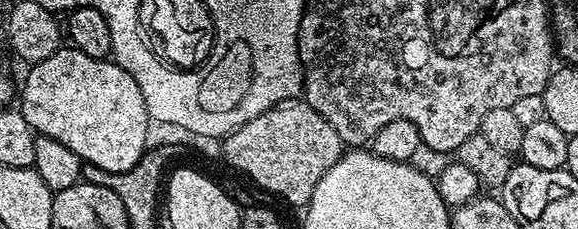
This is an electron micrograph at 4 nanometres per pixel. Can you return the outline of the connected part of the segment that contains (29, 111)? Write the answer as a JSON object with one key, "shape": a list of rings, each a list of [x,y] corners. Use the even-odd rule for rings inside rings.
{"shape":[[[72,48],[57,49],[42,62],[32,63],[28,70],[25,83],[19,86],[19,109],[33,131],[40,137],[59,140],[59,144],[78,154],[82,163],[116,174],[135,168],[147,149],[145,141],[149,138],[151,119],[147,104],[143,104],[143,92],[139,92],[139,84],[131,80],[126,70],[119,68],[112,60],[92,58]]]}

